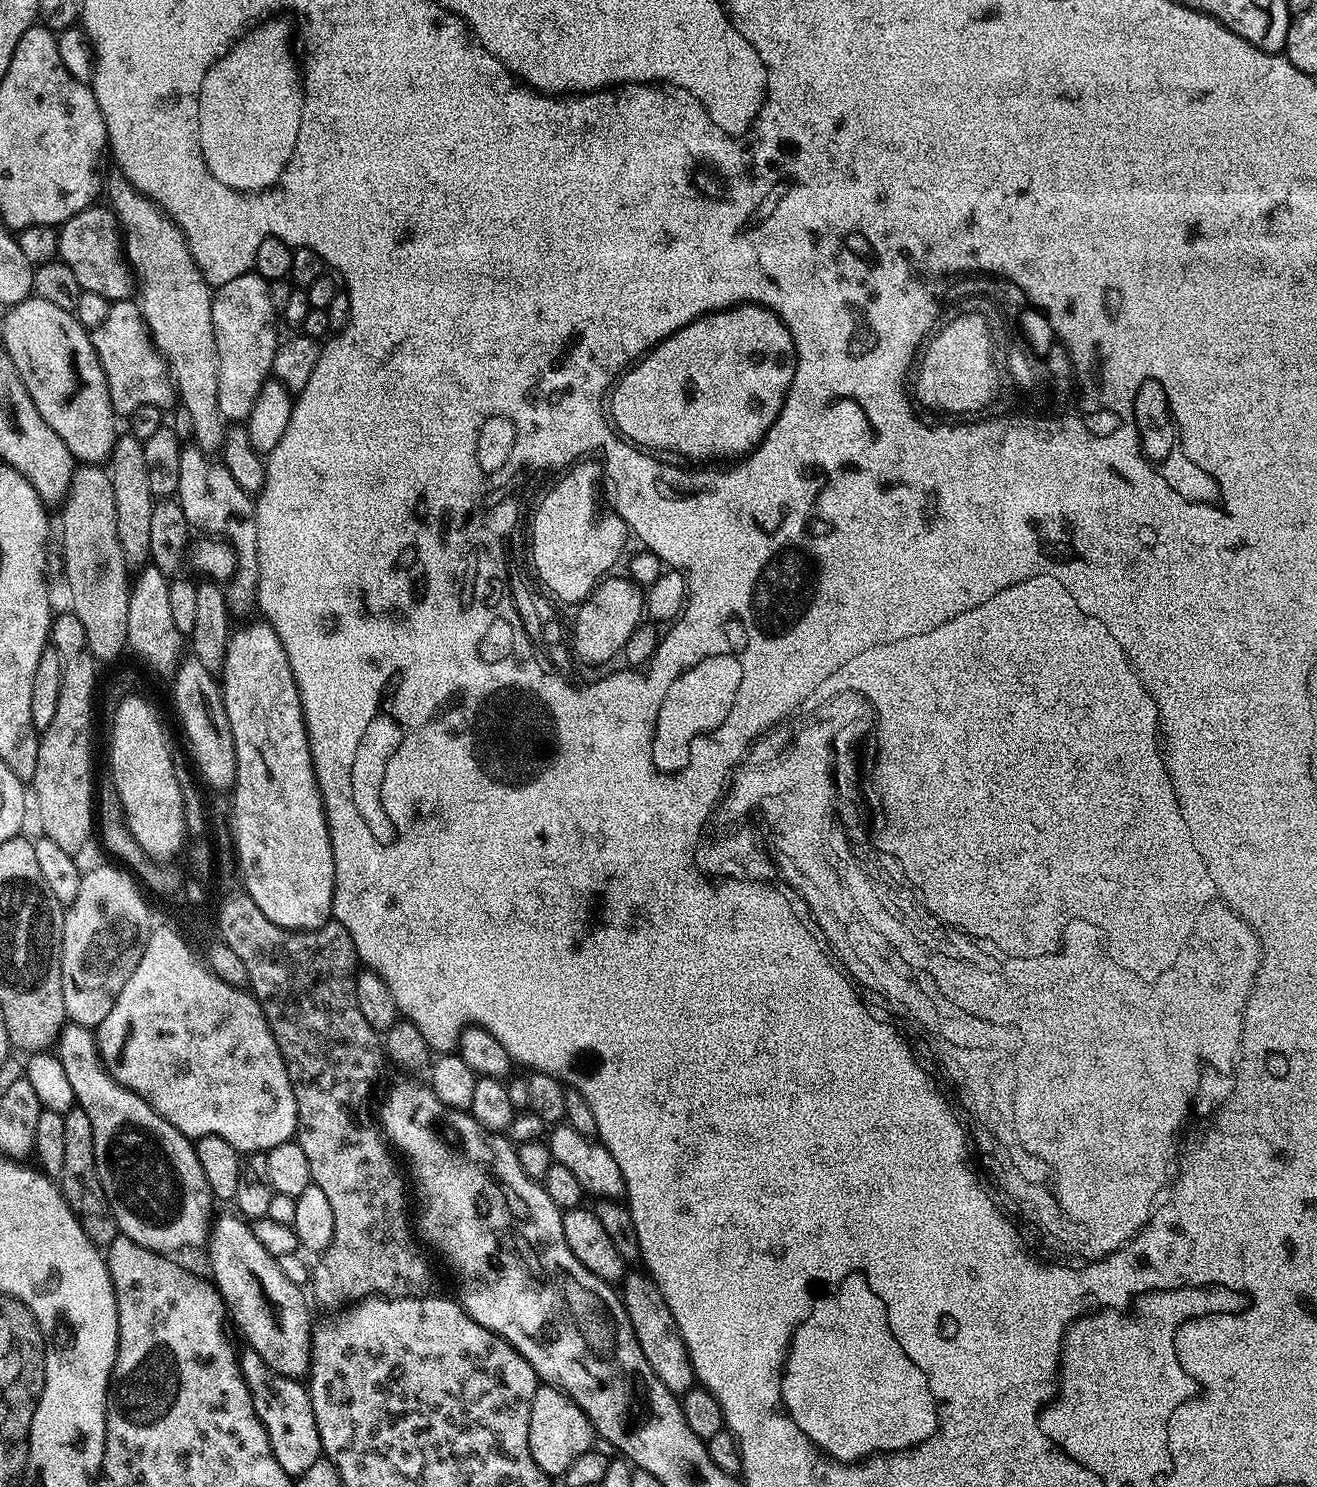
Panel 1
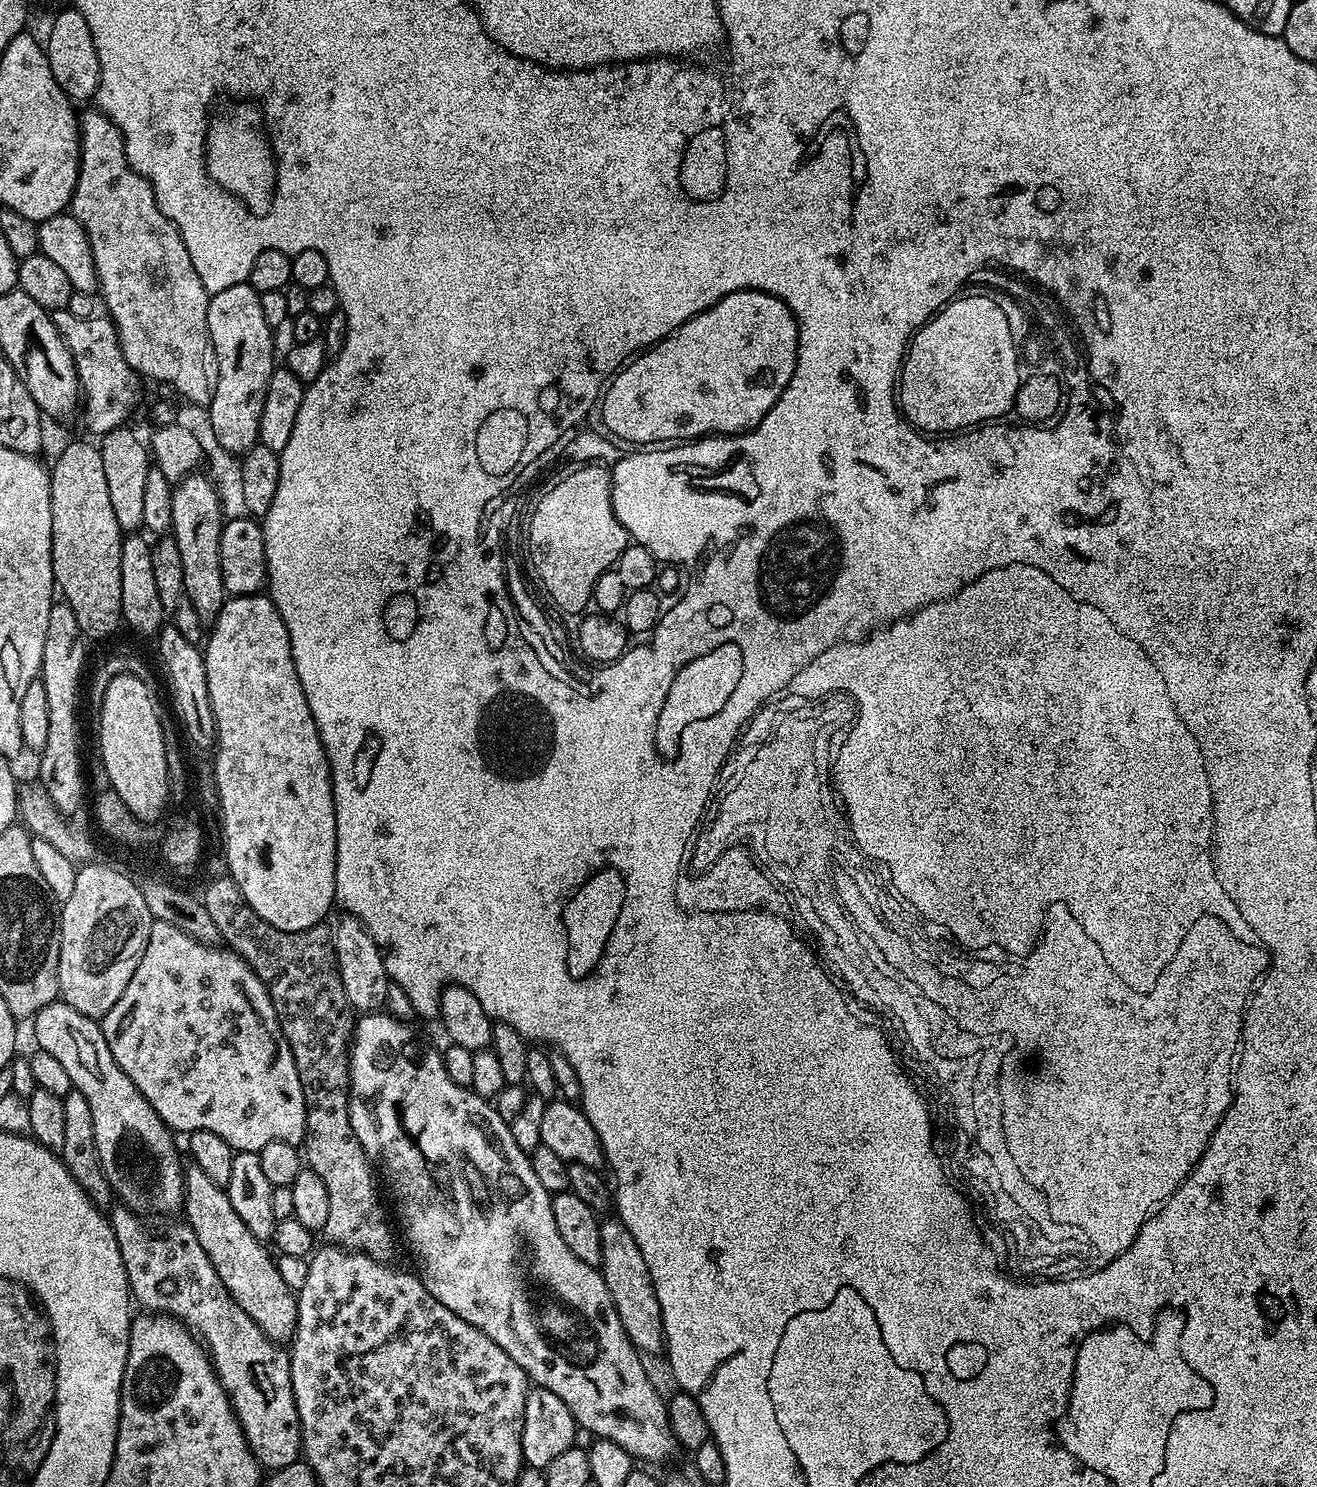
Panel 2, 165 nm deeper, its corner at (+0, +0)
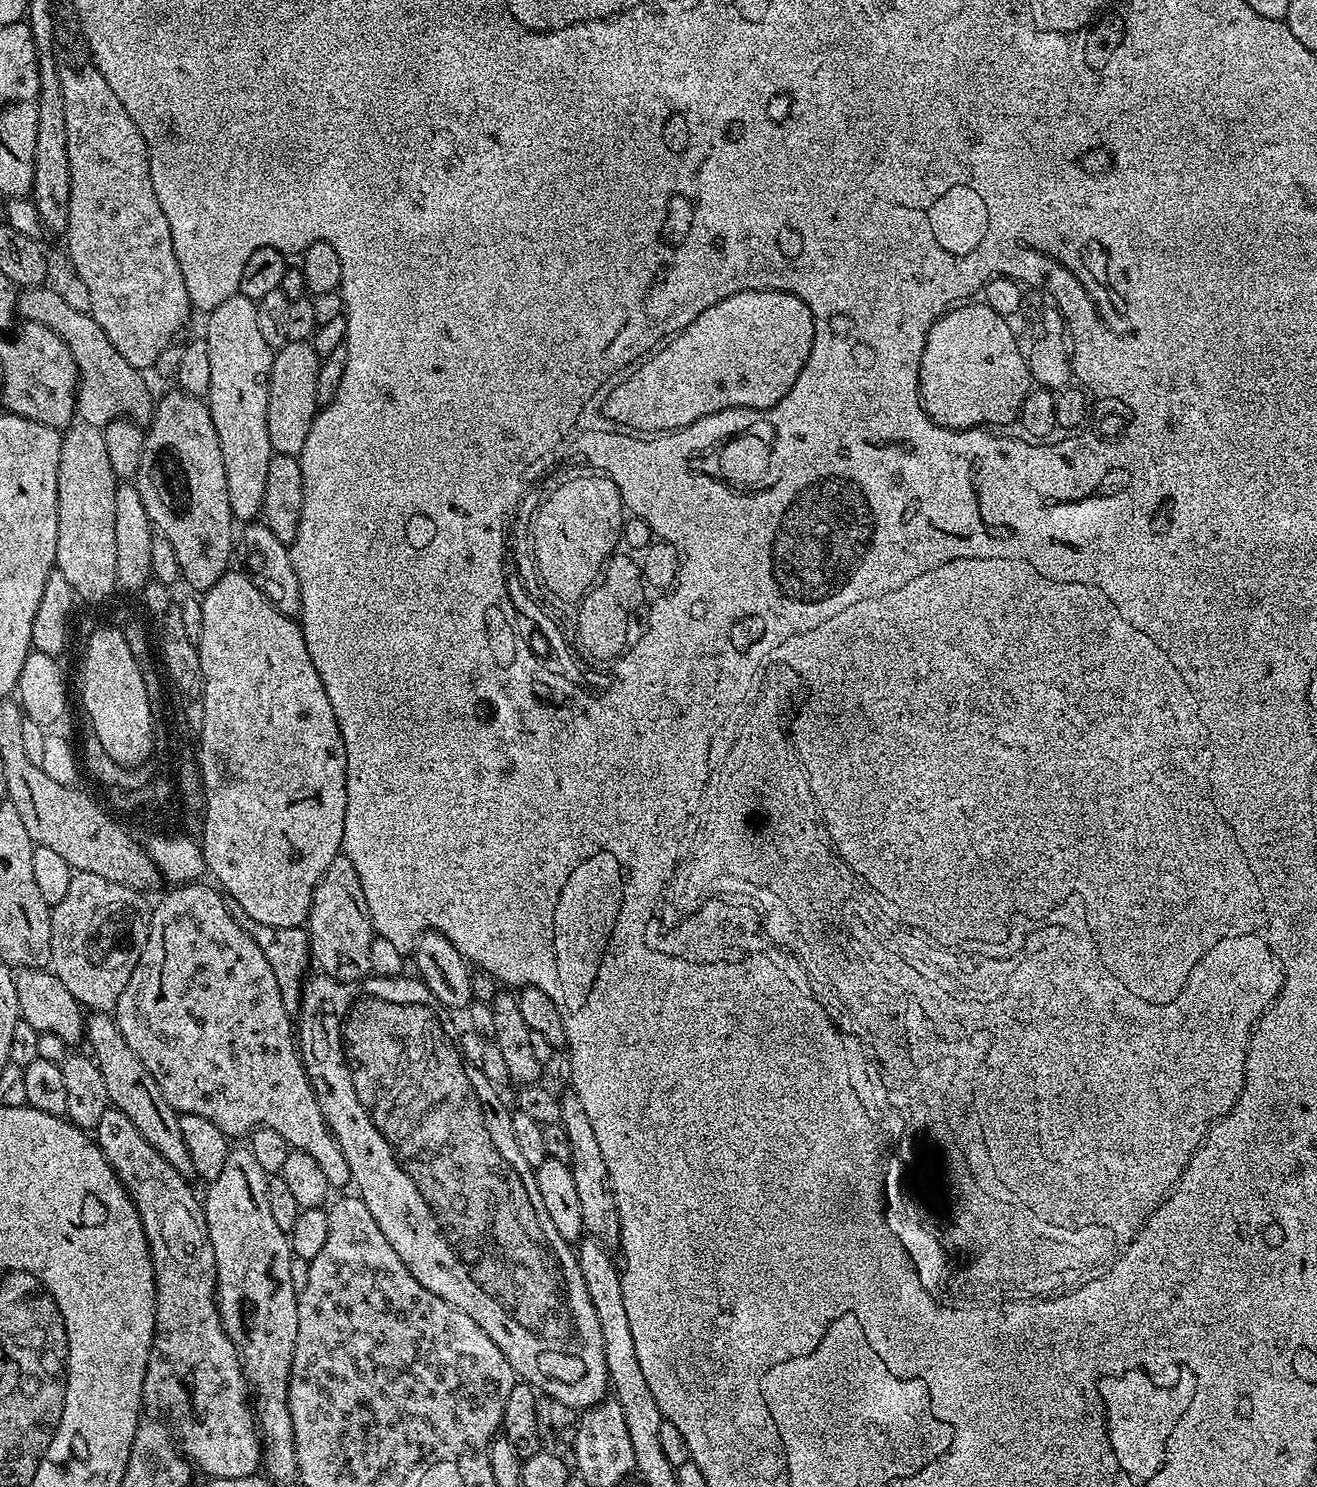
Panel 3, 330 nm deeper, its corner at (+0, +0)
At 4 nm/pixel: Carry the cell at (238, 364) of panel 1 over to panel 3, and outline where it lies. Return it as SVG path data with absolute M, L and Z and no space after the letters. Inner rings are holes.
M239 294L226 298L222 306L207 313L206 320L210 354L210 390L206 403L222 446L230 510L237 521L252 522L261 515L267 466L273 455L270 434L266 430L266 406L274 350L260 333L255 300Z

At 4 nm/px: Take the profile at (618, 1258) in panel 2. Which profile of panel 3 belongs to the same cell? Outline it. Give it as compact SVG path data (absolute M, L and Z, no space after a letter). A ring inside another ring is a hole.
M568 1090L565 1096L559 1097L559 1102L559 1123L564 1125L566 1134L570 1137L570 1167L574 1174L574 1187L582 1205L582 1222L585 1233L609 1250L619 1249L622 1223L620 1211L614 1198L614 1186L610 1182L610 1170L606 1170L606 1161L602 1159L602 1150L598 1146L598 1138L594 1135L590 1118L586 1115L586 1109L576 1097L575 1091Z

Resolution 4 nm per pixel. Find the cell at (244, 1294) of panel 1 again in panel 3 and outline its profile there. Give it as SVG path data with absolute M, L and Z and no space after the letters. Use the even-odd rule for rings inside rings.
M92 1012L85 1019L84 1034L86 1044L92 1047L91 1055L102 1070L102 1078L106 1078L109 1105L126 1114L126 1118L134 1122L138 1134L142 1134L142 1138L146 1138L146 1142L150 1142L150 1146L154 1146L154 1150L158 1150L158 1154L162 1154L162 1158L166 1158L166 1162L170 1162L170 1166L174 1166L178 1174L195 1177L194 1162L190 1162L190 1150L186 1150L186 1142L182 1142L181 1113L170 1106L170 1102L166 1102L150 1070L142 1066L142 1058L138 1058L138 1054L134 1054L134 1050L126 1046L126 1038L122 1038L122 1030L118 1030L115 1019L107 1012Z

